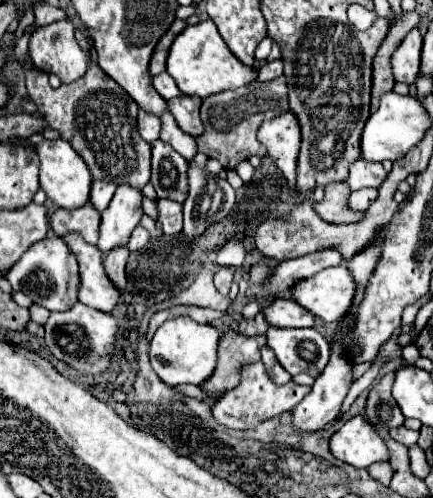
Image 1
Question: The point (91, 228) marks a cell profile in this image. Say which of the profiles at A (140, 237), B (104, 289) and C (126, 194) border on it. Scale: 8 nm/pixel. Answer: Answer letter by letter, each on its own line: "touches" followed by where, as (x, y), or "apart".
A: apart
B: touches (81, 238)
C: touches (98, 229)

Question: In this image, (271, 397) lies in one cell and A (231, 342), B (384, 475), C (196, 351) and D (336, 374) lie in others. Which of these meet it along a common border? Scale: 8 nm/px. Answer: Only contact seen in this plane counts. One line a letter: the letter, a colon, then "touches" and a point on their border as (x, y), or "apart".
A: touches (240, 374)
B: apart
C: apart
D: touches (302, 400)

